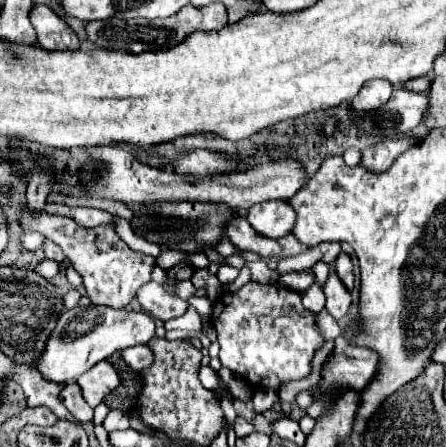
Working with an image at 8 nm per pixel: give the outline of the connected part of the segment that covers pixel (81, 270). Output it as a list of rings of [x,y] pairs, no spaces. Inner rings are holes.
[[[27,209],[23,213],[23,229],[39,231],[53,243],[61,247],[65,257],[71,261],[73,269],[83,277],[83,287],[93,305],[105,305],[113,309],[127,309],[135,299],[135,293],[141,285],[151,281],[151,271],[155,265],[155,257],[133,251],[111,227],[81,227],[71,217],[61,215],[31,215]]]

